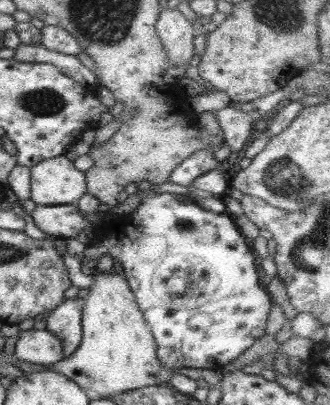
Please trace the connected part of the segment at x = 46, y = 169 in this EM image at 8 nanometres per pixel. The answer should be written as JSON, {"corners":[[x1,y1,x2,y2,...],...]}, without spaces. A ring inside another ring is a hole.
{"corners":[[65,155,31,167,30,199,39,206,70,205,85,193,85,172,79,171]]}

